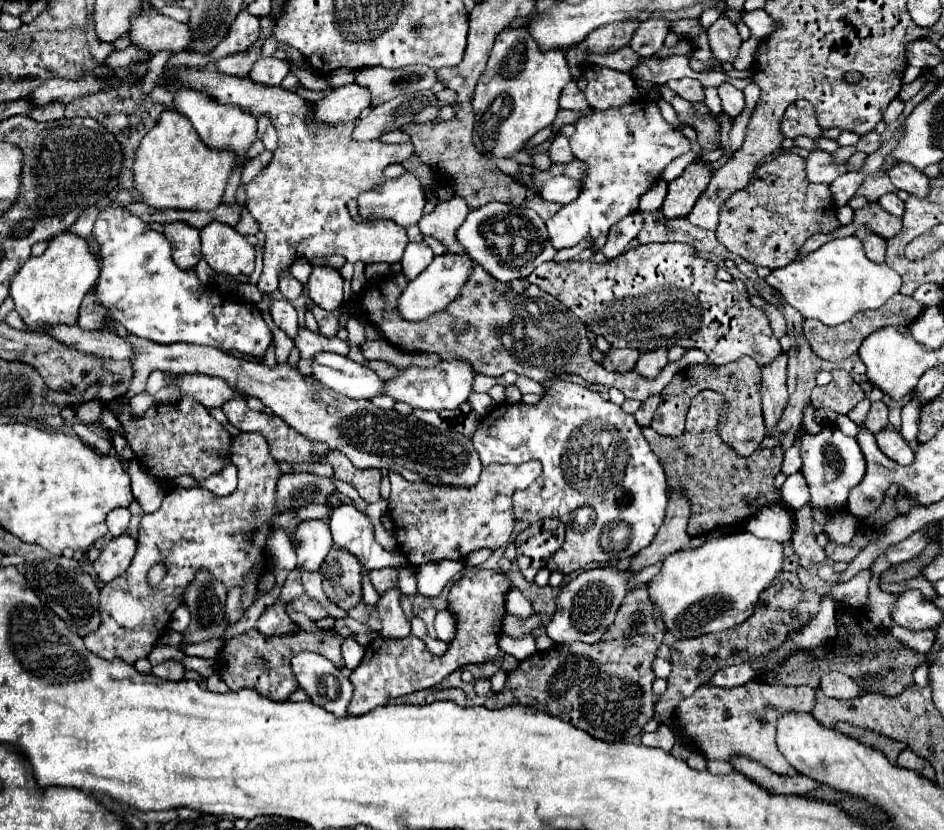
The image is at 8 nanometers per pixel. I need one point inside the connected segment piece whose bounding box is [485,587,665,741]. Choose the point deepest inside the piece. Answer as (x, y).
(604, 689)

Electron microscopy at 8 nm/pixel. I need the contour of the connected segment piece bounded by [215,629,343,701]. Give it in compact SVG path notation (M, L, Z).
M249 629L241 635L235 635L225 641L221 653L217 655L217 673L227 683L231 691L239 689L255 689L259 695L273 699L273 701L287 701L293 691L297 691L297 679L291 671L291 657L301 651L313 651L327 657L333 665L343 665L341 657L341 643L343 637L331 631L325 633L307 633L295 631L289 635L261 635L257 629Z

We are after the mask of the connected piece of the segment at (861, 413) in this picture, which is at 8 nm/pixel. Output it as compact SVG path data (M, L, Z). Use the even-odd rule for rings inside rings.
M863 399L855 409L851 409L851 411L849 411L849 419L851 419L851 421L855 421L857 425L861 425L861 423L865 421L867 413L869 413L869 405L871 405L871 401L869 401L869 399Z

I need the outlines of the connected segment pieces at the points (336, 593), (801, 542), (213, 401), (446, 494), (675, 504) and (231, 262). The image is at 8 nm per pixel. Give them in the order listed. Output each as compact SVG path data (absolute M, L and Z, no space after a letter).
M331 549L319 569L319 575L323 577L325 595L337 607L349 611L361 603L363 567L351 553Z
M803 505L801 509L791 509L791 511L793 511L793 521L795 521L791 545L793 545L793 553L799 557L799 565L801 567L821 565L827 555L815 541L815 535L813 535L815 521L811 517L809 505Z
M181 375L179 387L181 395L193 395L207 409L221 407L231 397L243 397L243 393L227 385L227 381L209 375Z
M539 461L521 465L487 465L481 479L471 489L455 489L427 483L409 483L399 473L389 471L391 497L389 517L393 519L395 539L401 553L409 553L411 565L439 563L443 559L461 561L475 549L499 549L513 533L515 517L511 497L517 489L527 489L541 473Z
M673 491L669 505L667 505L665 521L663 521L659 533L653 537L649 547L641 549L633 557L633 561L629 565L629 573L639 573L643 567L661 563L667 555L685 549L691 541L691 537L685 531L687 521L689 521L687 497L683 497L679 491Z
M211 223L201 229L201 253L209 267L227 275L251 275L255 269L255 249L233 227Z

